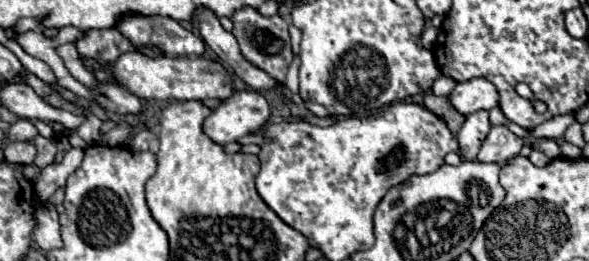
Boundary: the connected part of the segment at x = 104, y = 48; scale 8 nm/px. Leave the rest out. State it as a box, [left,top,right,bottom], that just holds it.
[75,28,163,86]

